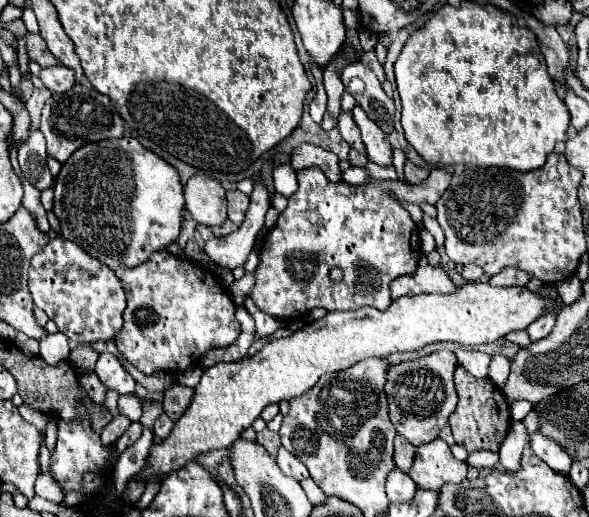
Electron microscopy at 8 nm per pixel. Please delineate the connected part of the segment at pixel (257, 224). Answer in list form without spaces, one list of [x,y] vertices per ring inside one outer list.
[[[261,178],[255,180],[255,188],[253,188],[253,192],[249,196],[249,202],[251,202],[249,210],[247,210],[245,220],[243,220],[243,224],[239,226],[237,232],[205,242],[203,250],[215,264],[233,270],[237,266],[243,266],[249,252],[253,250],[255,236],[263,228],[265,212],[271,206],[269,192],[267,192],[265,184],[261,182]]]

